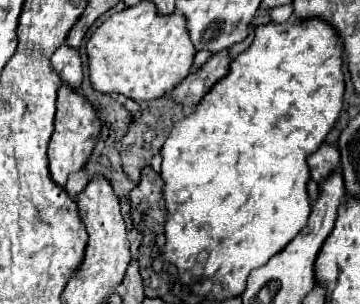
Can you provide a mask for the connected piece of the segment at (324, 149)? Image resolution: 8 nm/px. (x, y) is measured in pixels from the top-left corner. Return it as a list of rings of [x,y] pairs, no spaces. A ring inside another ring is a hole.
[[[322,144],[316,150],[316,154],[312,154],[308,158],[308,166],[310,166],[310,172],[312,172],[312,180],[324,182],[340,166],[338,148],[330,146],[330,144]]]

